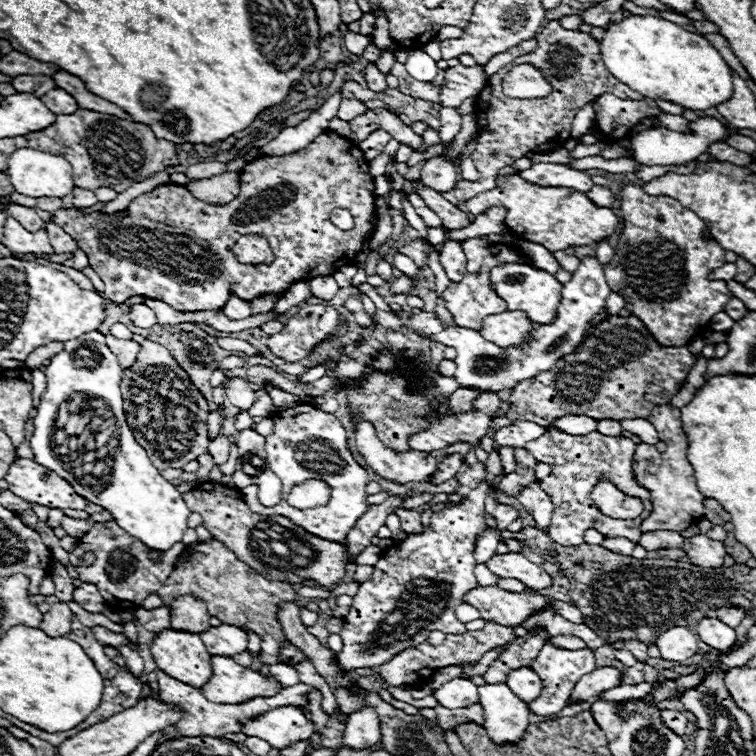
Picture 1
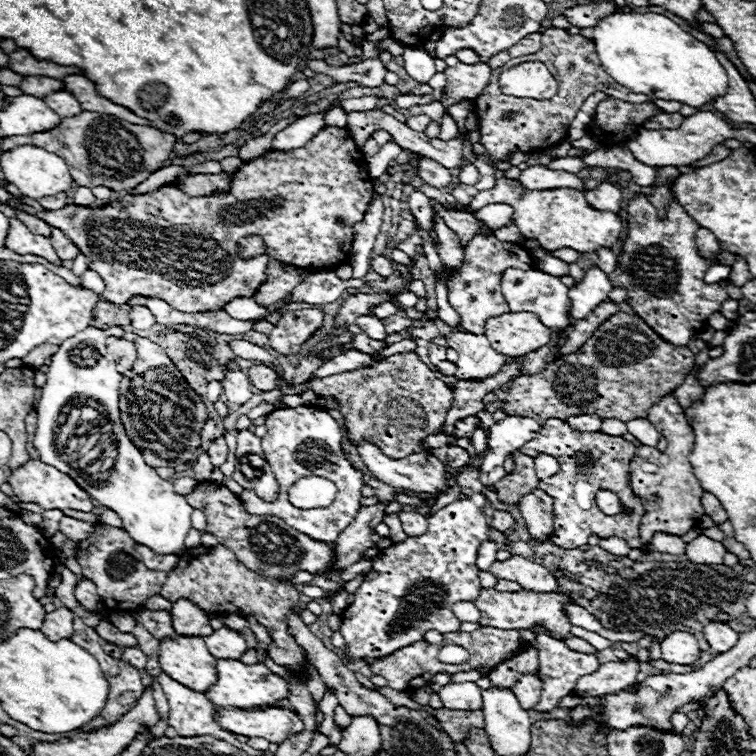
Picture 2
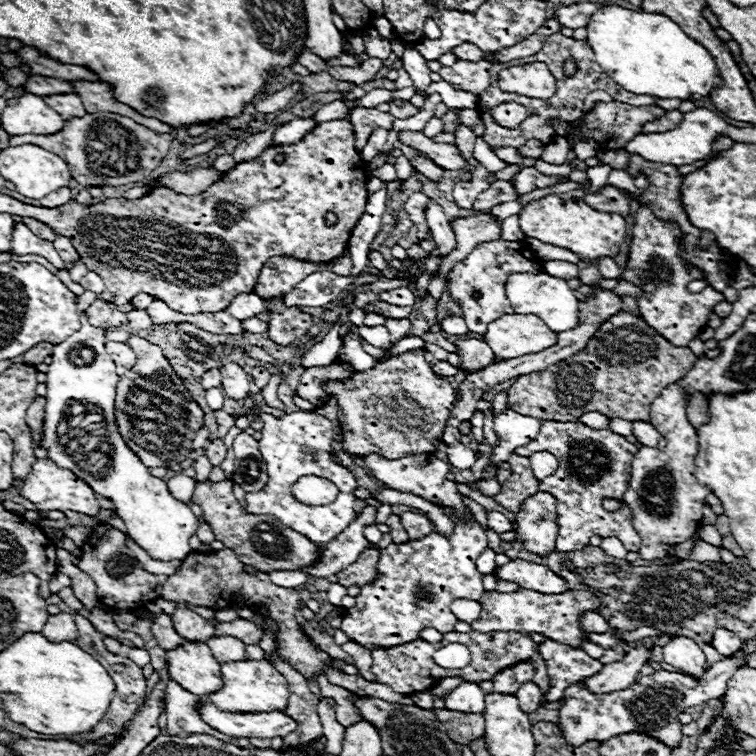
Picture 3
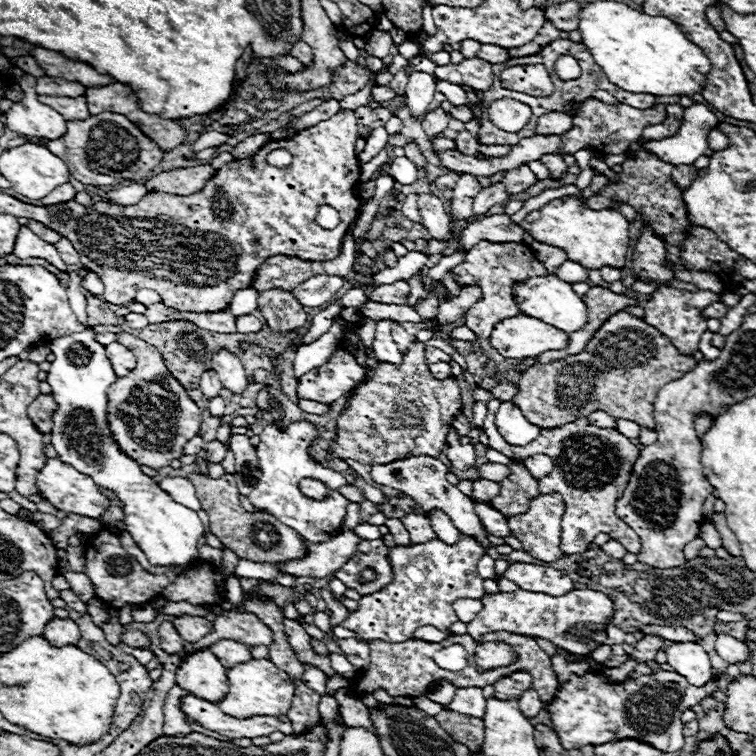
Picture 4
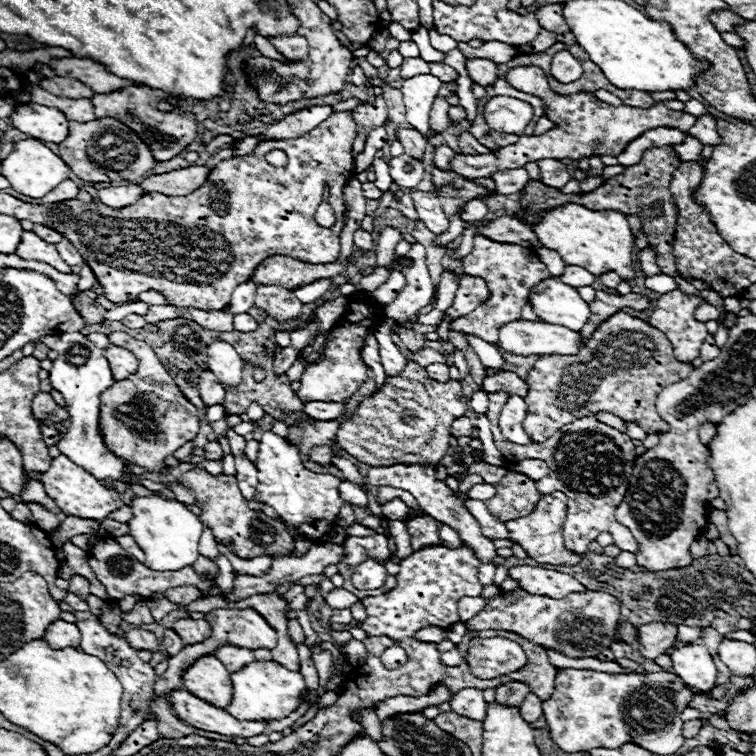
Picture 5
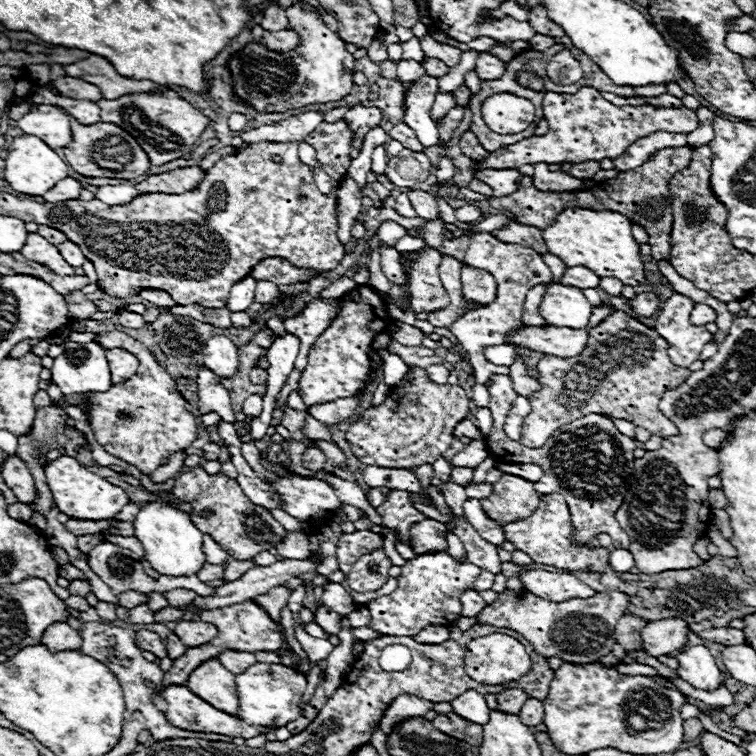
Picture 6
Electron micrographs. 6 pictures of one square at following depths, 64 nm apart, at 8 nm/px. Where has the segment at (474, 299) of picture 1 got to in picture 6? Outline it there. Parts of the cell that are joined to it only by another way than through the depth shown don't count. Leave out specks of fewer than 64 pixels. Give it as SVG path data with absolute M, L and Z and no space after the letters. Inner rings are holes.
M476 234L466 248L466 256L464 256L464 264L476 270L486 270L494 276L496 280L496 300L464 314L460 320L456 320L448 330L460 340L460 344L468 350L470 360L476 368L476 384L472 388L472 404L482 408L488 406L490 402L490 394L484 386L484 382L492 376L492 374L508 374L508 366L494 366L490 364L484 354L482 354L482 346L498 346L504 344L504 334L512 328L512 326L522 326L522 310L524 310L524 300L526 294L538 286L538 284L546 284L552 282L552 272L548 270L548 266L544 264L544 260L540 258L540 254L532 248L520 246L520 244L508 244L508 242L500 242L498 238L494 238L492 234Z

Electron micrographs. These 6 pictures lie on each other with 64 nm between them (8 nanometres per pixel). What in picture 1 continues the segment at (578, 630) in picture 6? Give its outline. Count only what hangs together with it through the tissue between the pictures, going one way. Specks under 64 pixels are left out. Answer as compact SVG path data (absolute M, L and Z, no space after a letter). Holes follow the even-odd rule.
M476 586L476 590L464 594L464 602L478 608L484 620L492 620L502 626L518 626L534 608L550 606L544 596L530 590L514 594L498 586Z

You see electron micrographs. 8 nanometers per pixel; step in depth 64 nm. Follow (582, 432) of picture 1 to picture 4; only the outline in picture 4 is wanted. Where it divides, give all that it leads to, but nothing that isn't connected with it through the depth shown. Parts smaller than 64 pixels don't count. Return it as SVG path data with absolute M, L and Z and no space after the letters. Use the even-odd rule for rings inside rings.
M596 412L596 414L588 414L586 416L590 420L590 424L598 426L598 428L614 428L616 426L616 418L604 414L604 412Z

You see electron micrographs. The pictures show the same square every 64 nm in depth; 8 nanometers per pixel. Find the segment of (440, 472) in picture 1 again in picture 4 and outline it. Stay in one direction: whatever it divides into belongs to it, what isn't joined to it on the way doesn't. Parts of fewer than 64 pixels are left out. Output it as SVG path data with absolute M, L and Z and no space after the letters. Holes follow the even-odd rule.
M447 435L446 454L447 454L448 460L450 460L450 464L452 464L454 468L458 468L458 470L468 470L468 468L472 468L472 466L474 466L474 462L476 462L476 454L474 454L474 446L472 444L461 445L458 440L458 444L454 444L454 446L448 446L448 435Z

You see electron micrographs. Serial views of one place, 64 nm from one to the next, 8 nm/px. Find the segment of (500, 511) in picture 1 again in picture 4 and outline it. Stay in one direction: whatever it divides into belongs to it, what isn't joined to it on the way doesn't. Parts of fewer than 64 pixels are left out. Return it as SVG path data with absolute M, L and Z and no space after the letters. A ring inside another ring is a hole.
M474 502L474 510L476 510L478 518L482 520L488 534L492 534L492 536L508 536L510 534L508 518L504 518L498 510L494 510L486 504L480 504L480 502Z

